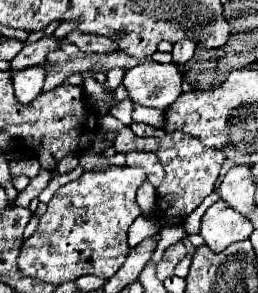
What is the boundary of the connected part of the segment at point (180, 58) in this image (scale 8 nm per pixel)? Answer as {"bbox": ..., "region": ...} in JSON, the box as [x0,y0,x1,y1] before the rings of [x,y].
{"bbox":[173,41,195,67],"region":[[[193,41],[175,43],[173,45],[173,63],[179,65],[179,67],[183,67],[193,57],[193,51],[195,51],[195,43]]]}

